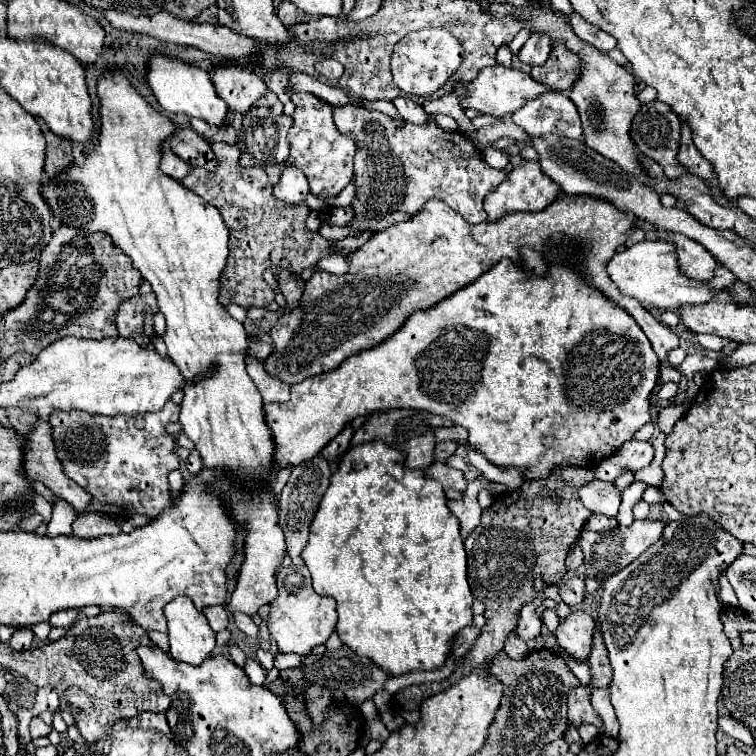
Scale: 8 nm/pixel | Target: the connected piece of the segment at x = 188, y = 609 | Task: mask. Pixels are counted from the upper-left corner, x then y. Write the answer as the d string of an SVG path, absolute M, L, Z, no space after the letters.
M190 597L172 599L164 607L164 617L168 621L170 653L174 659L200 665L216 647L214 631Z

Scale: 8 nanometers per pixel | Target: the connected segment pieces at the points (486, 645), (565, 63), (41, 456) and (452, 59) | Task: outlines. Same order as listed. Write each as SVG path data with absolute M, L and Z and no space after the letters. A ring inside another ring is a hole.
M566 467L566 471L558 471L558 475L554 475L554 479L524 481L522 487L496 497L494 503L482 511L480 525L466 537L464 545L466 545L466 553L468 553L468 583L470 583L472 595L486 605L486 611L484 611L486 625L482 627L482 635L476 639L472 651L462 659L462 667L460 667L462 673L470 673L478 667L492 665L494 657L504 649L504 641L508 639L510 631L516 629L520 609L536 597L534 587L532 587L532 579L536 575L541 575L547 584L557 583L565 576L567 568L564 559L568 555L568 549L578 541L584 523L592 515L582 505L578 491L574 491L574 487L588 485L594 479L596 477L594 477L592 469ZM552 489L562 491L562 503L550 503L548 491L552 491Z
M564 43L556 45L550 57L542 65L534 65L530 71L530 75L538 83L554 91L570 91L582 73L580 57L574 55L570 49L566 51L564 47Z
M38 421L26 439L28 439L28 447L32 447L26 459L28 461L26 473L34 481L40 481L48 489L52 489L56 497L68 501L78 513L84 513L90 507L92 497L90 493L86 493L86 489L82 489L78 483L74 483L64 475L62 463L56 457L50 425Z
M422 29L406 35L392 53L392 75L394 83L412 95L428 95L440 89L446 79L460 67L464 59L464 49L460 41L446 29Z

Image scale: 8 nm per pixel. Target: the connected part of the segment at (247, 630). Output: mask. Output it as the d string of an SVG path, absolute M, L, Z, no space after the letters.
M238 612L234 614L234 619L237 627L240 629L241 626L241 631L246 635L251 637L258 636L258 626L253 622L251 616Z

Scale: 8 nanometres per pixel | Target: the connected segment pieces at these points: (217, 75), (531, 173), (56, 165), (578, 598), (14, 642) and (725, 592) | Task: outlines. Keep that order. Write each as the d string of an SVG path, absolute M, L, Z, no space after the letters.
M216 65L212 81L218 97L222 97L222 101L228 105L228 111L240 115L246 115L268 91L266 83L262 83L258 75L242 67Z
M522 161L518 167L514 167L508 175L506 181L502 181L494 191L490 191L484 197L484 211L488 213L488 221L498 221L508 213L518 213L518 211L544 211L550 207L560 195L558 183L554 183L544 171L540 169L538 163L532 161Z
M42 127L42 133L48 141L48 147L46 147L46 175L50 179L54 179L56 175L64 173L66 167L70 167L70 163L74 163L72 145L70 145L70 141L64 141L58 135L54 135L48 127Z
M568 577L560 587L560 597L566 605L578 605L584 599L584 579Z
M18 629L10 639L10 647L18 649L18 651L26 651L26 649L30 649L32 639L34 639L34 633L30 629Z
M722 573L719 577L719 583L721 586L721 590L719 593L719 597L723 603L724 606L727 607L736 607L738 606L738 599L736 597L736 594L733 590L733 587L730 585L726 573Z

